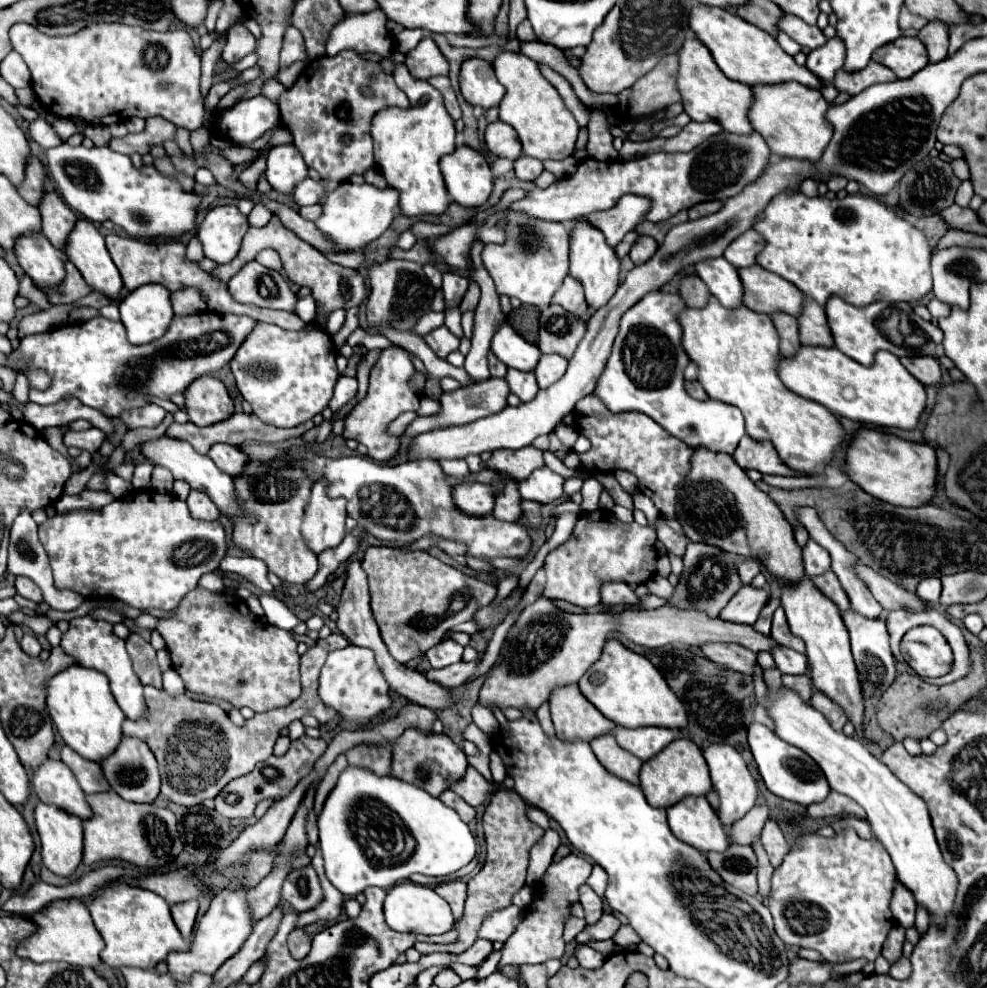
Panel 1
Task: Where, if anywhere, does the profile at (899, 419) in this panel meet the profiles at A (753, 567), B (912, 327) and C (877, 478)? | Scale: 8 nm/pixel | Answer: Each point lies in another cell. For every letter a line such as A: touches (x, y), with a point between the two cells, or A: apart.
A: apart
B: touches (865, 364)
C: touches (872, 427)

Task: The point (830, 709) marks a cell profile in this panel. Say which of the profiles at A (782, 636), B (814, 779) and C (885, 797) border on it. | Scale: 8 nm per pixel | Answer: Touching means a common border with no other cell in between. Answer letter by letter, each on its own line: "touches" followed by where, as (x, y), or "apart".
A: apart
B: apart
C: touches (824, 716)

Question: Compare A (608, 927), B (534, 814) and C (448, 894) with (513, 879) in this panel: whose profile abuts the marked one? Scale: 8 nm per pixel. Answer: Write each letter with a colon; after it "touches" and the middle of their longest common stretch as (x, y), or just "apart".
A: apart
B: touches (531, 820)
C: touches (464, 902)

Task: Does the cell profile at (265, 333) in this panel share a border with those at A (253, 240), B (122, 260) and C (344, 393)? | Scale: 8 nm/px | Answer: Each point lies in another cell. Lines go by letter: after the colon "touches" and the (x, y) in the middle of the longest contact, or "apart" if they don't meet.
A: touches (319, 325)
B: touches (280, 327)
C: touches (332, 390)

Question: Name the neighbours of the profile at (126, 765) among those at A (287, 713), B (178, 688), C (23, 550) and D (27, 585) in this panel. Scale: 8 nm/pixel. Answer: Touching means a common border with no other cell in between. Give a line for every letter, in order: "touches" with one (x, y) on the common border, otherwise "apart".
A: touches (152, 754)
B: apart
C: apart
D: apart

